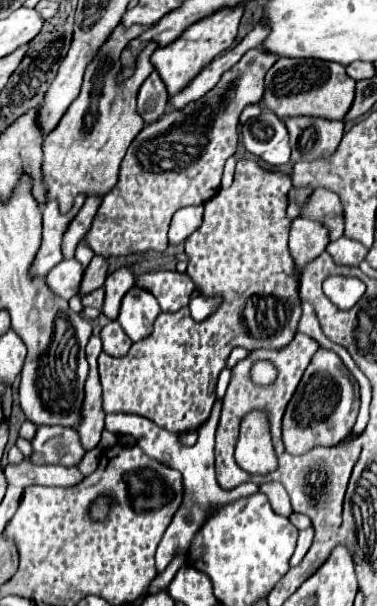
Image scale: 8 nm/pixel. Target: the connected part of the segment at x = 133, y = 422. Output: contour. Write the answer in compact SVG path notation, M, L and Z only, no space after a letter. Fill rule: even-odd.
M220 400L214 404L214 412L210 416L208 422L202 424L202 428L198 430L198 442L194 446L184 446L180 444L180 434L176 432L168 432L164 428L158 428L156 424L152 424L148 418L136 416L136 414L106 414L106 428L114 434L128 434L134 438L134 442L154 460L176 468L182 472L184 476L184 500L182 506L178 508L172 524L168 526L168 530L164 532L162 542L158 544L158 550L155 553L155 567L158 572L164 572L164 568L170 564L172 556L180 550L180 552L188 552L190 542L194 538L194 534L202 528L202 524L206 522L206 518L210 516L210 512L220 506L220 504L228 504L236 498L244 498L250 496L254 492L260 490L260 486L256 486L254 482L244 482L242 488L234 488L234 490L222 490L216 482L215 473L215 434L216 426L218 426L218 416L220 416Z

